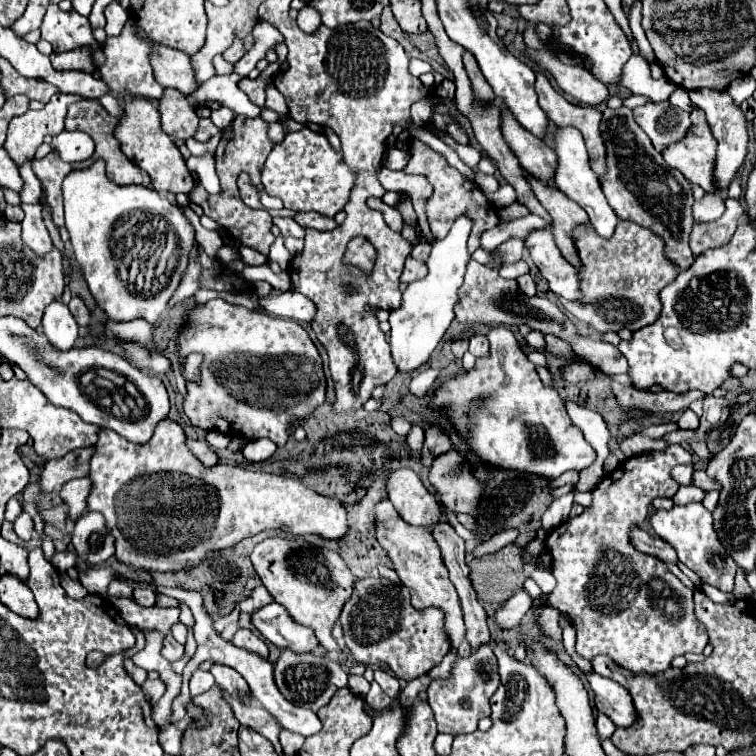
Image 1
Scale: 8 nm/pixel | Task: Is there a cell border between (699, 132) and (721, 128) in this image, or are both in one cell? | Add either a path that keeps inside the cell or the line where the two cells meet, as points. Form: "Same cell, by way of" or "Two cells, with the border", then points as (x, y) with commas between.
Two cells, with the border (697, 106), (704, 110), (710, 131), (712, 131), (712, 135), (714, 135), (717, 141), (714, 168), (711, 170), (713, 190)

